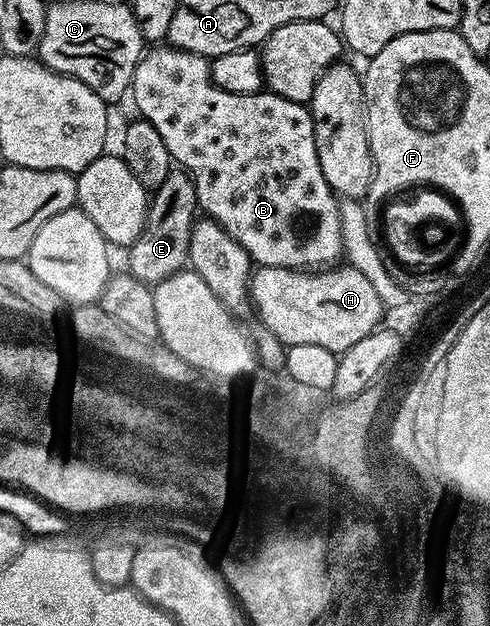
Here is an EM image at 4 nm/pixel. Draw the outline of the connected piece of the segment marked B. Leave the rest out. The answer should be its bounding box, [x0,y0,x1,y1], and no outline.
[130,47,345,271]

